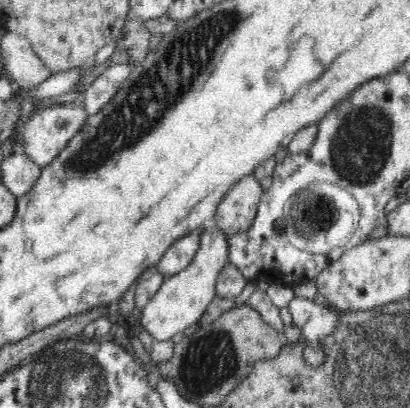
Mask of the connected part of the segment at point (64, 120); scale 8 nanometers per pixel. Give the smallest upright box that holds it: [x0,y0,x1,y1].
[22,106,89,168]

